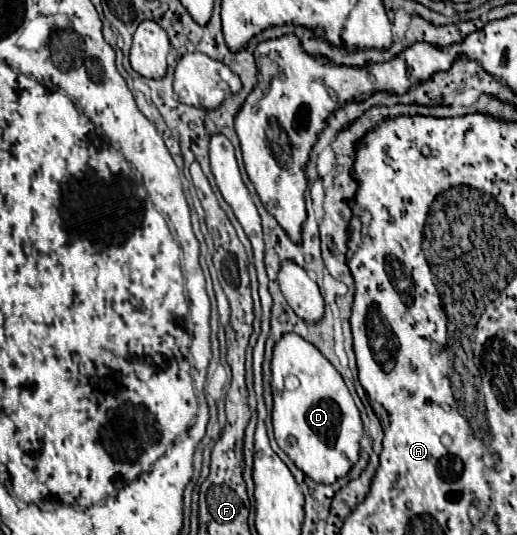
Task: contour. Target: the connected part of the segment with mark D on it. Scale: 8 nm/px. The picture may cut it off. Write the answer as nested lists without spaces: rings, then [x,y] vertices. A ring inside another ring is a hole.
[[[283,334],[271,360],[273,428],[279,448],[315,482],[333,484],[359,458],[363,424],[359,410],[335,366],[299,334]]]

